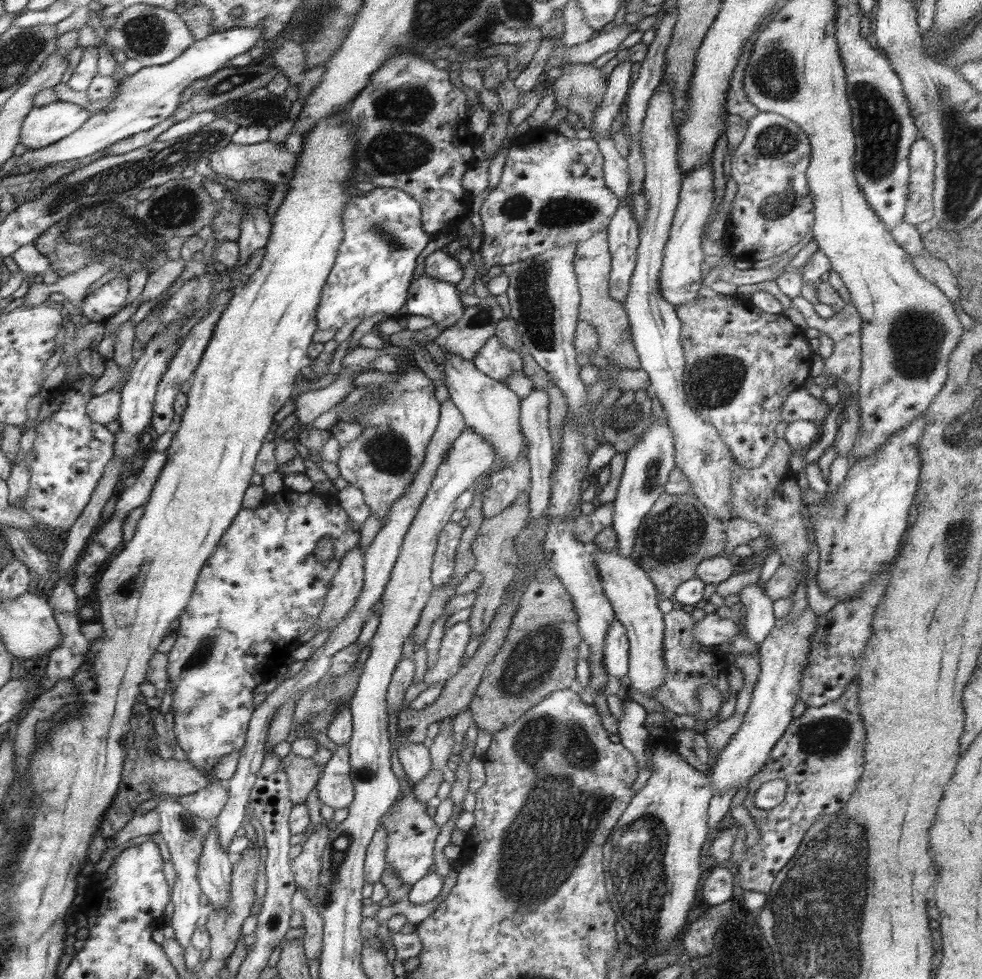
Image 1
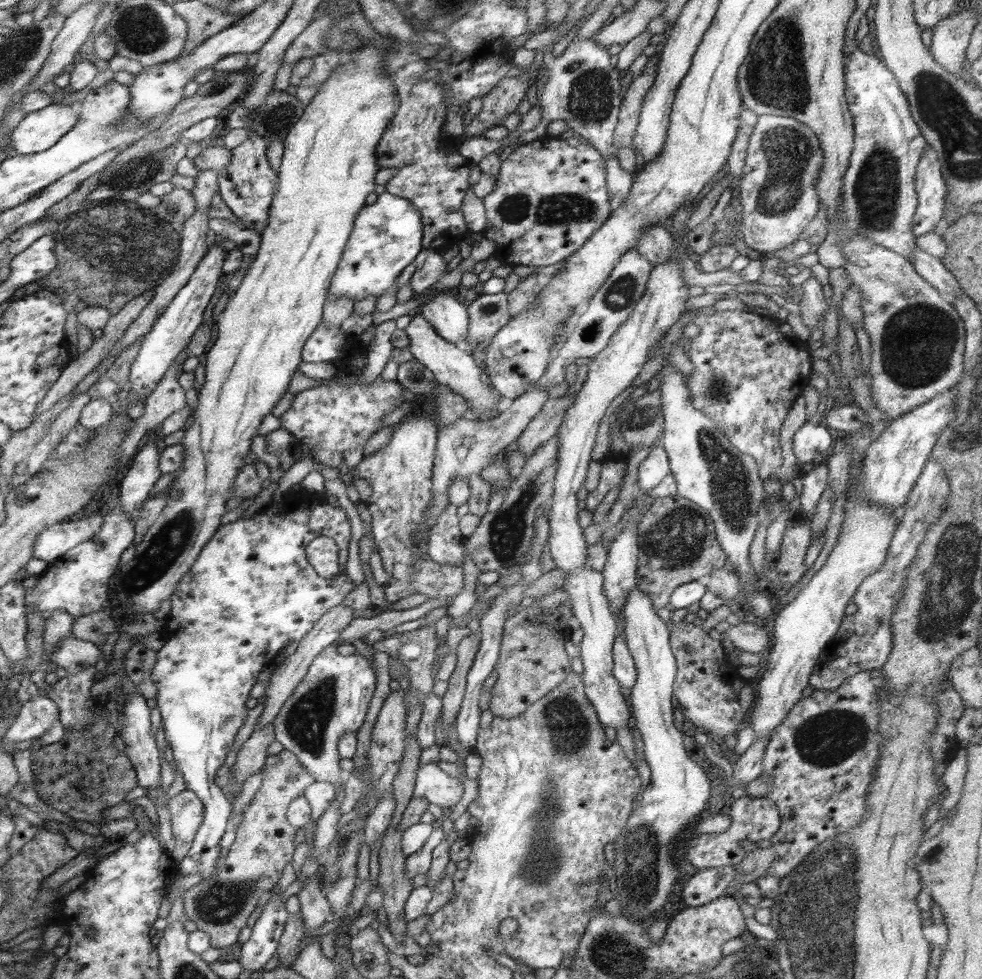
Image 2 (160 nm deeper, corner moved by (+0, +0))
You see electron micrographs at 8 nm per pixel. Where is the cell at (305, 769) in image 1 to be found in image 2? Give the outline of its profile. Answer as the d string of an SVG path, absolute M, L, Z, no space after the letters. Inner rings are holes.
M282 750L278 754L268 755L263 766L262 784L258 788L251 802L243 810L242 822L230 850L223 857L223 863L217 868L210 878L202 879L198 884L190 887L181 897L185 910L185 916L196 922L197 929L210 935L211 946L214 948L226 948L238 941L238 934L244 926L248 926L248 918L254 912L260 894L268 894L276 886L276 882L282 878L286 864L291 862L294 854L294 834L298 832L292 828L288 820L290 803L299 796L305 794L306 789L316 780L308 769L301 764L299 757L288 750Z

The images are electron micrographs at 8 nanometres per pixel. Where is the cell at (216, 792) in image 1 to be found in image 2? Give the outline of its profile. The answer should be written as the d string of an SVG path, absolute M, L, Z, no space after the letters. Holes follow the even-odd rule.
M186 789L169 799L167 808L172 816L172 834L175 836L175 845L170 850L170 856L180 862L191 849L204 820L204 805L194 792Z

